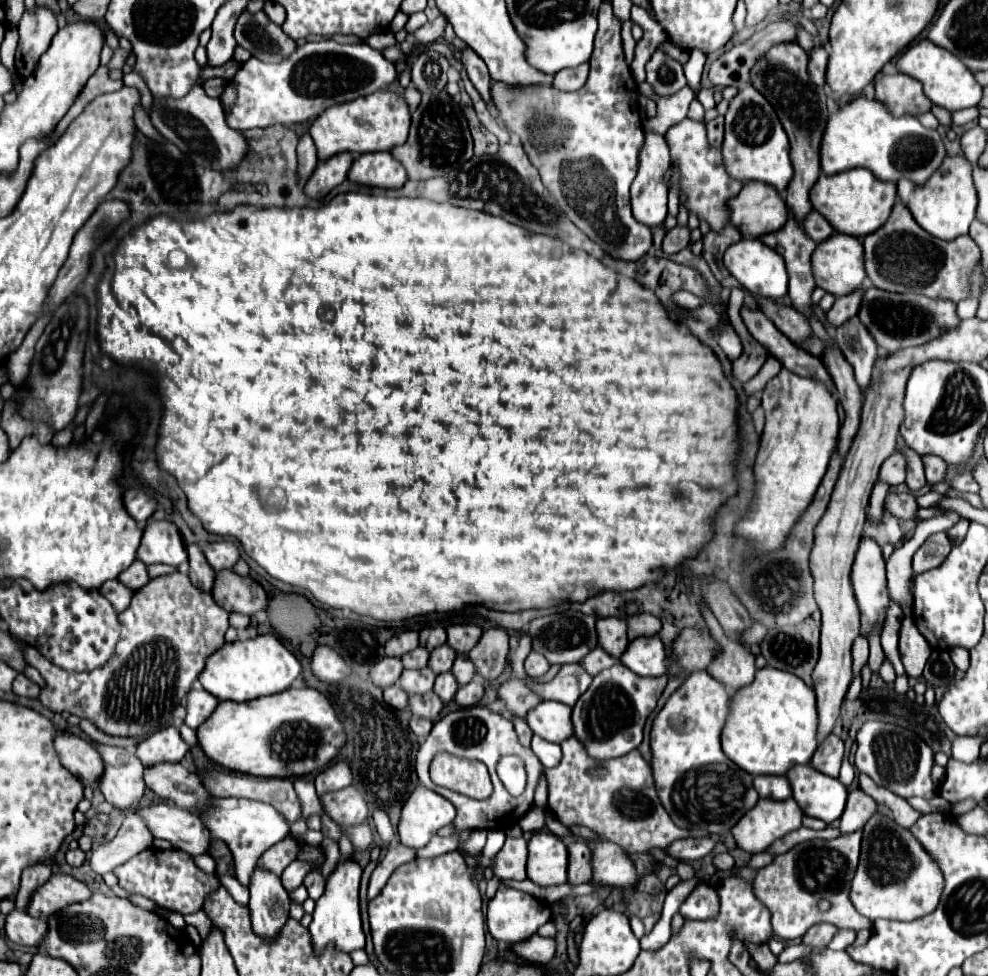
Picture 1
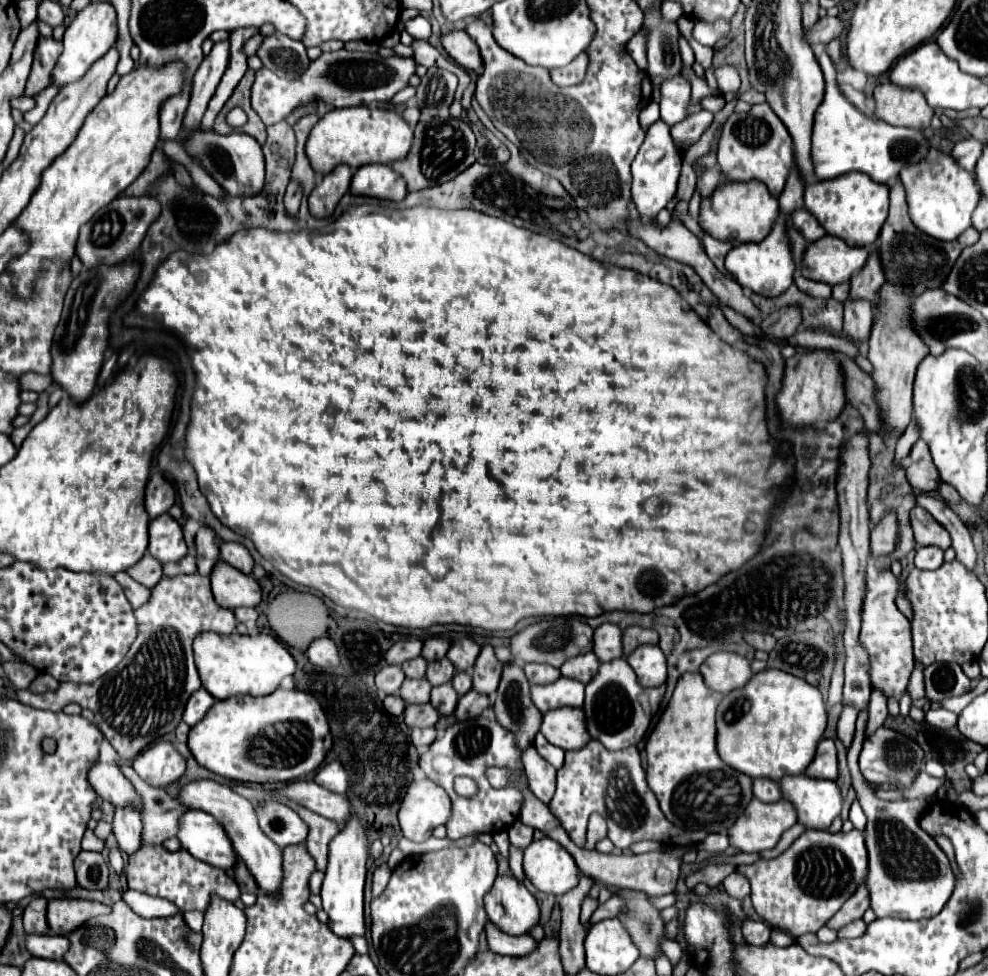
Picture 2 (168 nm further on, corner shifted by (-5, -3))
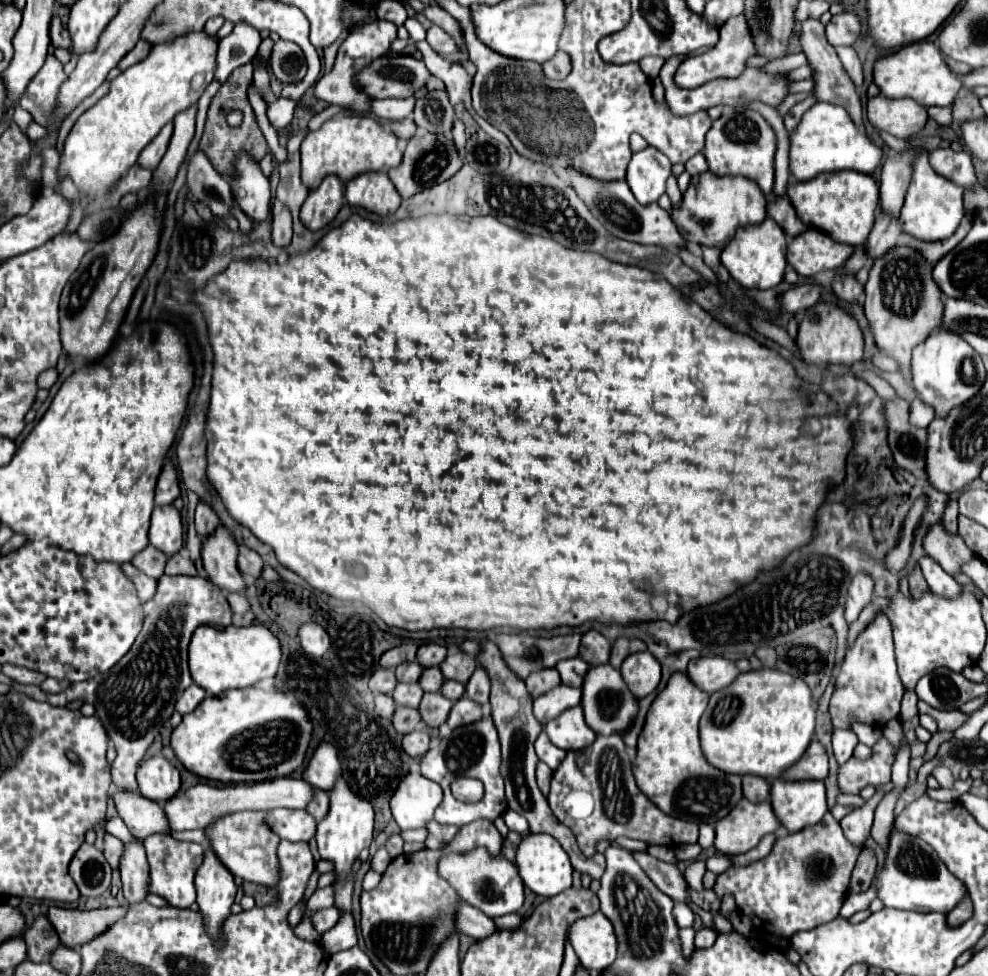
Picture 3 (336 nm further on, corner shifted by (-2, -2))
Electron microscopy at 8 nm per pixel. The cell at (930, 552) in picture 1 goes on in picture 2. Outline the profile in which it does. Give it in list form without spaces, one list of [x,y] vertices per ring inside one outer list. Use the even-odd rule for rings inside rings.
[[[919,547],[915,555],[915,567],[919,569],[937,569],[943,565],[943,549],[939,547]]]

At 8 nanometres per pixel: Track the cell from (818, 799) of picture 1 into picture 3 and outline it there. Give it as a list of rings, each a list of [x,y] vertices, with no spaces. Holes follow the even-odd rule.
[[[772,780],[770,784],[770,804],[776,810],[782,826],[788,832],[798,832],[802,828],[814,826],[828,812],[824,782],[788,782]]]

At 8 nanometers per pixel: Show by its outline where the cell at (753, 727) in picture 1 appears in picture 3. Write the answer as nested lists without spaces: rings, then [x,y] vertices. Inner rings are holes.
[[[760,668],[736,676],[736,682],[714,692],[708,700],[708,708],[700,720],[700,746],[712,766],[728,774],[754,774],[762,778],[780,778],[780,774],[792,766],[808,748],[814,736],[816,710],[812,708],[812,694],[806,682],[786,672]]]

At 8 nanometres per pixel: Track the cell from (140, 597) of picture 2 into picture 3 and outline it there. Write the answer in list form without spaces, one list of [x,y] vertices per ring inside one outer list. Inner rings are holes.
[[[132,562],[122,564],[122,570],[136,584],[136,590],[138,590],[138,596],[142,602],[148,602],[156,594],[156,584],[158,584],[156,578],[148,578],[146,574],[140,574],[140,570],[136,570],[136,566],[132,566]]]

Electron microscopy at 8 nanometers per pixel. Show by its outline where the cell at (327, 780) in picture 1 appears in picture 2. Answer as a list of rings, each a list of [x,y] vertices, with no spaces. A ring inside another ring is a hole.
[[[331,761],[315,775],[315,783],[329,789],[329,791],[345,793],[349,779],[347,779],[347,771],[343,769],[343,765],[339,761]]]

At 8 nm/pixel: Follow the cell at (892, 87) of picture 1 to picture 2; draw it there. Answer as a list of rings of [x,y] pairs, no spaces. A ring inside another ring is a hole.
[[[886,77],[875,87],[877,109],[875,115],[891,125],[903,125],[913,129],[927,129],[933,117],[933,109],[927,105],[919,89],[899,87]]]

